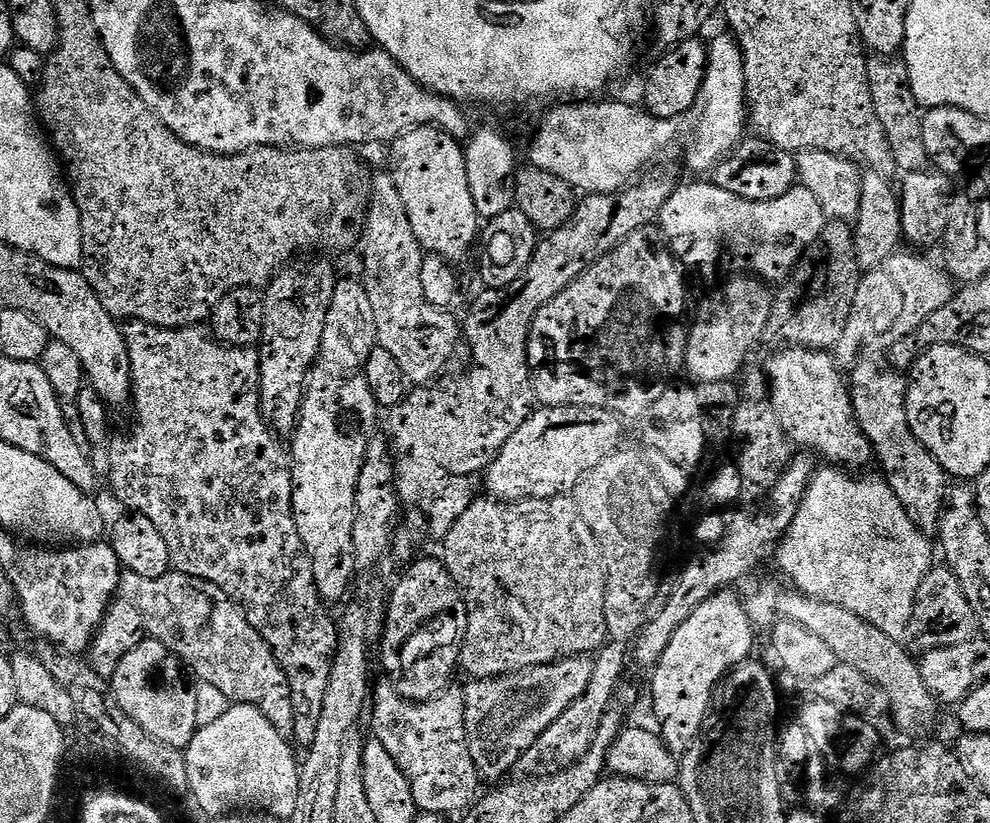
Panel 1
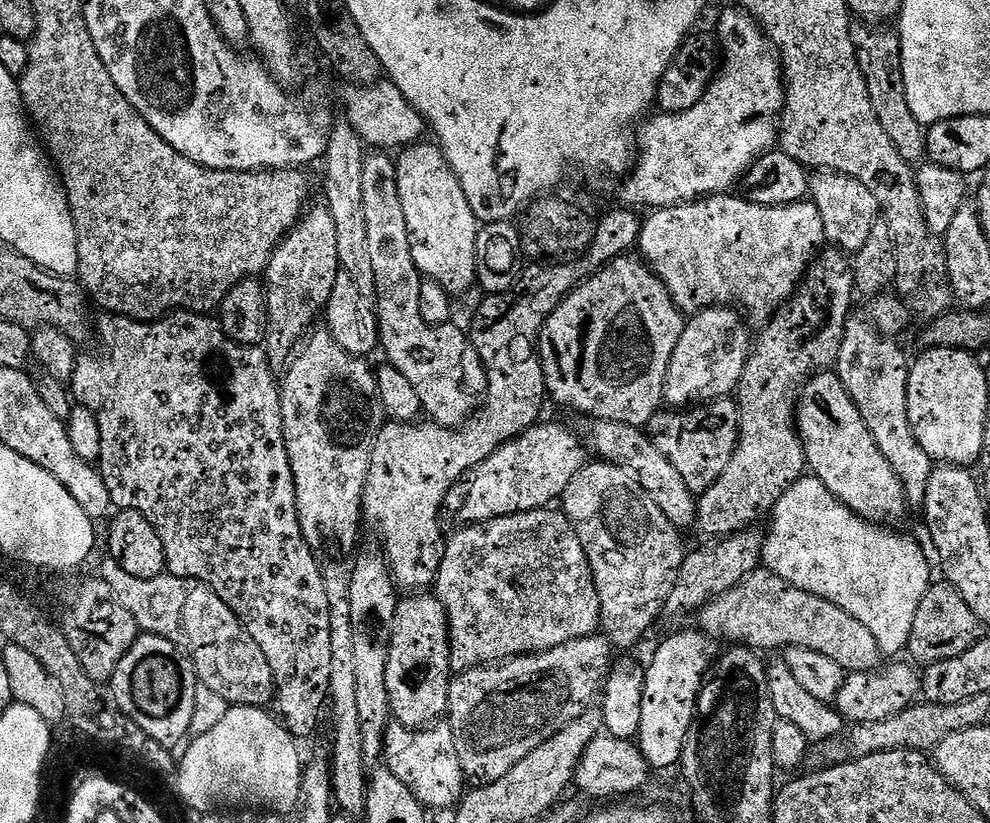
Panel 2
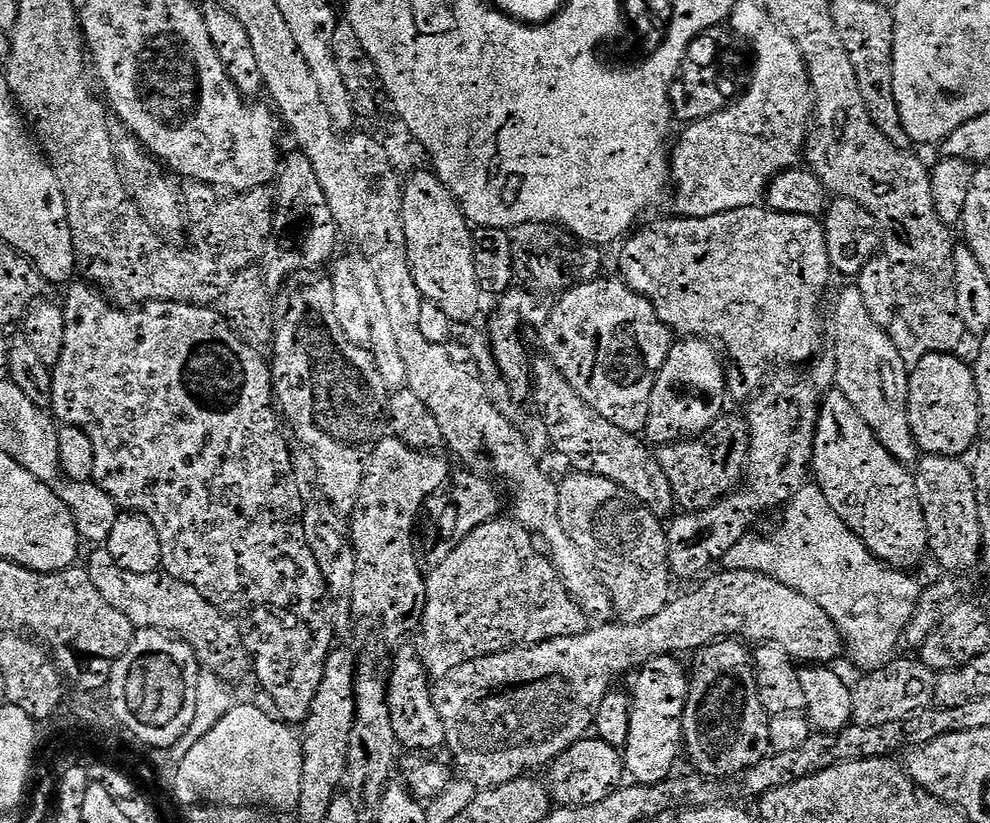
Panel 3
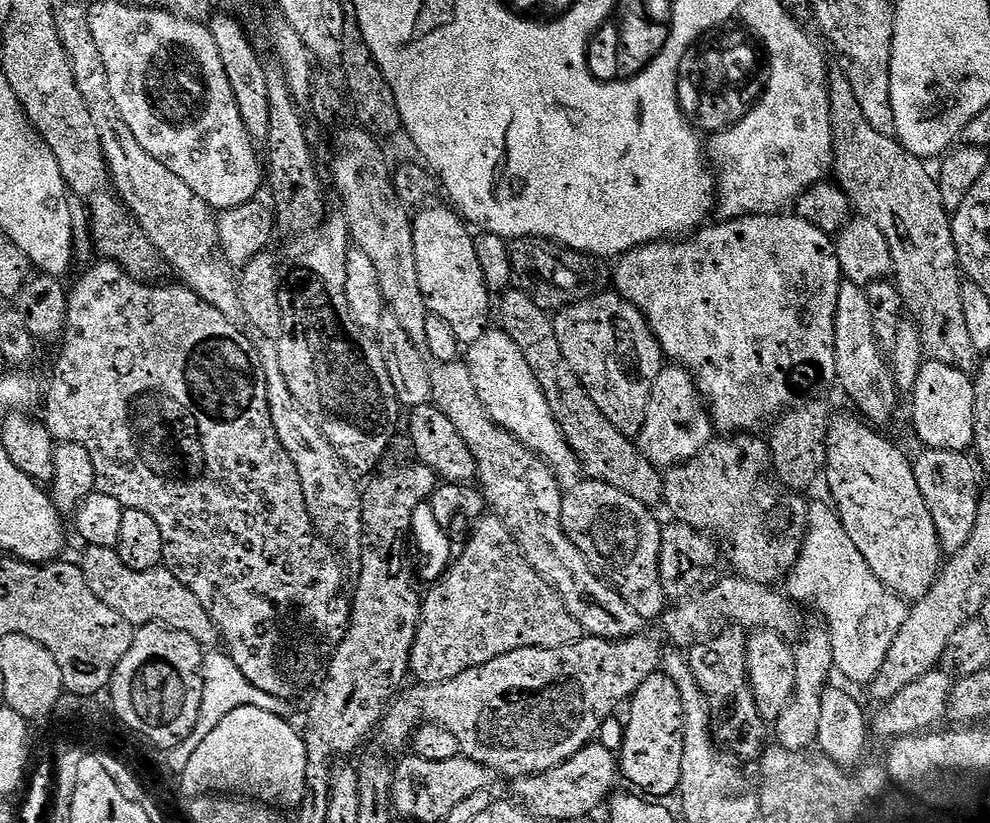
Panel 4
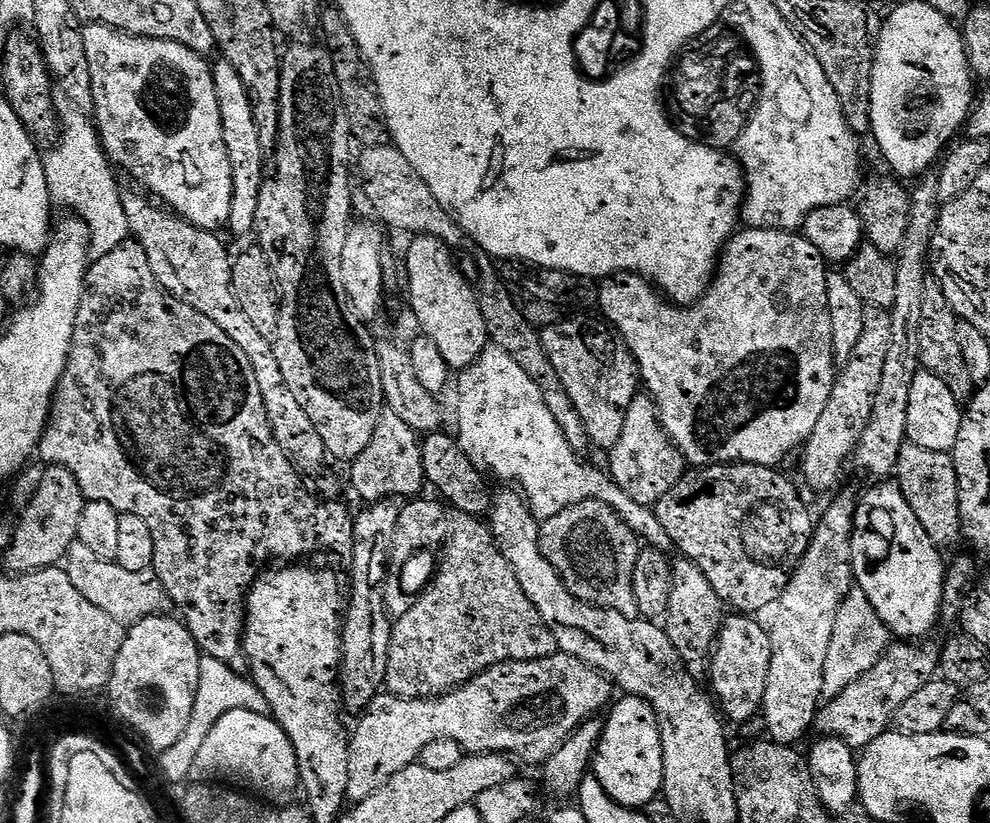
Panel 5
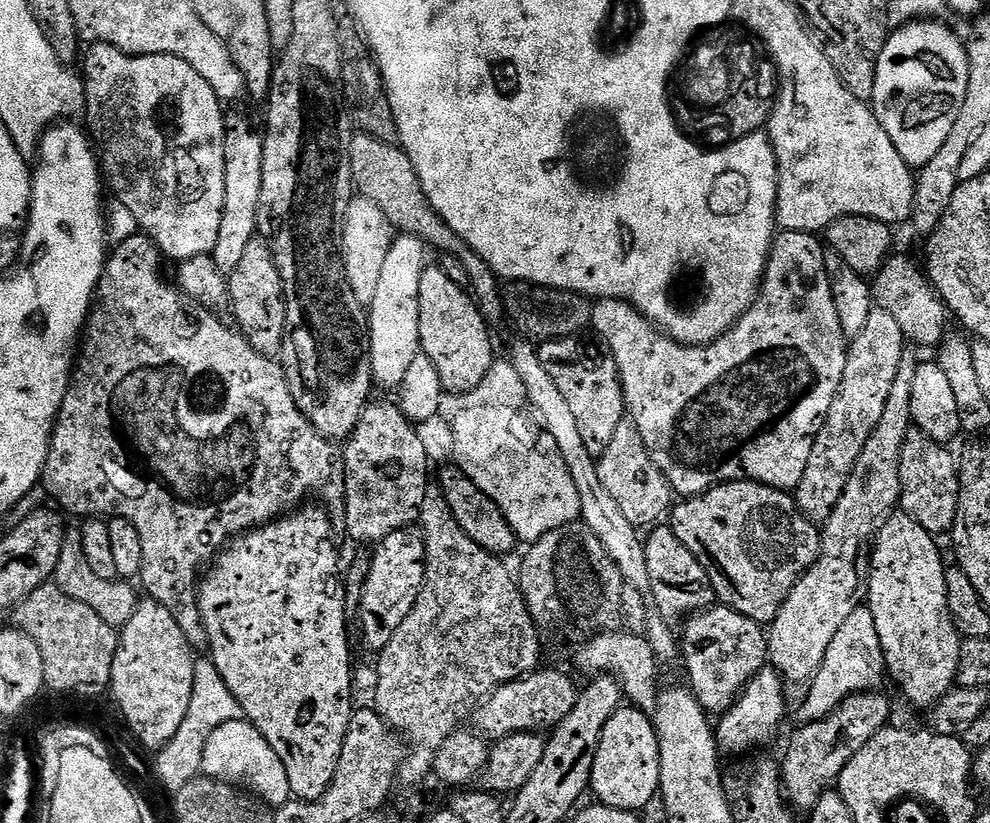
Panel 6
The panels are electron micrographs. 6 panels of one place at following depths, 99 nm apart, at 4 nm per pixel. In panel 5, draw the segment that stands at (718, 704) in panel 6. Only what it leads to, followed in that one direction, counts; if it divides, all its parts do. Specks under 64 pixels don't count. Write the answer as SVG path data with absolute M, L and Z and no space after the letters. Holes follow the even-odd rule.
M748 614L729 615L723 621L722 627L716 633L716 649L712 652L712 688L715 699L733 716L736 720L744 720L752 711L759 709L764 703L764 691L767 688L768 675L771 666L771 638L769 629L763 624L760 625L756 618Z

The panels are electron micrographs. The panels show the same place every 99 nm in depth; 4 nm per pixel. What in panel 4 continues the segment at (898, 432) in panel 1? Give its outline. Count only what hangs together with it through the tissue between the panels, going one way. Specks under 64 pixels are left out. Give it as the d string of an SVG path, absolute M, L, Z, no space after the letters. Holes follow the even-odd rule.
M849 282L841 283L834 330L836 380L844 387L845 394L860 407L859 415L876 426L891 422L898 398L892 369L879 347L876 331L870 322L870 302L866 302L865 289Z

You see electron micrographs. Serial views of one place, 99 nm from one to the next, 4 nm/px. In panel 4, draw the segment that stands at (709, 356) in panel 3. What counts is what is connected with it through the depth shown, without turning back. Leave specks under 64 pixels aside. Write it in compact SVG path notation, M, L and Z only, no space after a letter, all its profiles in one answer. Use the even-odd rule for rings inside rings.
M665 365L654 380L647 402L650 411L650 436L648 448L656 448L662 456L682 456L682 463L697 456L714 436L711 416L703 403L703 397L687 369L680 365Z

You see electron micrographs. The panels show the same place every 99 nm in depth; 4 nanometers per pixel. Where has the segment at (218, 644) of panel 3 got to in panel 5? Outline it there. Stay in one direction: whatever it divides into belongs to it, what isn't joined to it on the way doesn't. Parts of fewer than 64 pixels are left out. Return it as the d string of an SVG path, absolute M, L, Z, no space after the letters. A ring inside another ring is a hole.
M74 543L70 546L66 557L66 571L70 582L78 589L82 598L87 598L98 606L98 610L106 610L110 618L120 621L125 626L131 626L138 620L145 620L147 616L154 616L169 607L170 599L163 584L151 571L135 572L126 570L115 560L98 558L86 545Z

